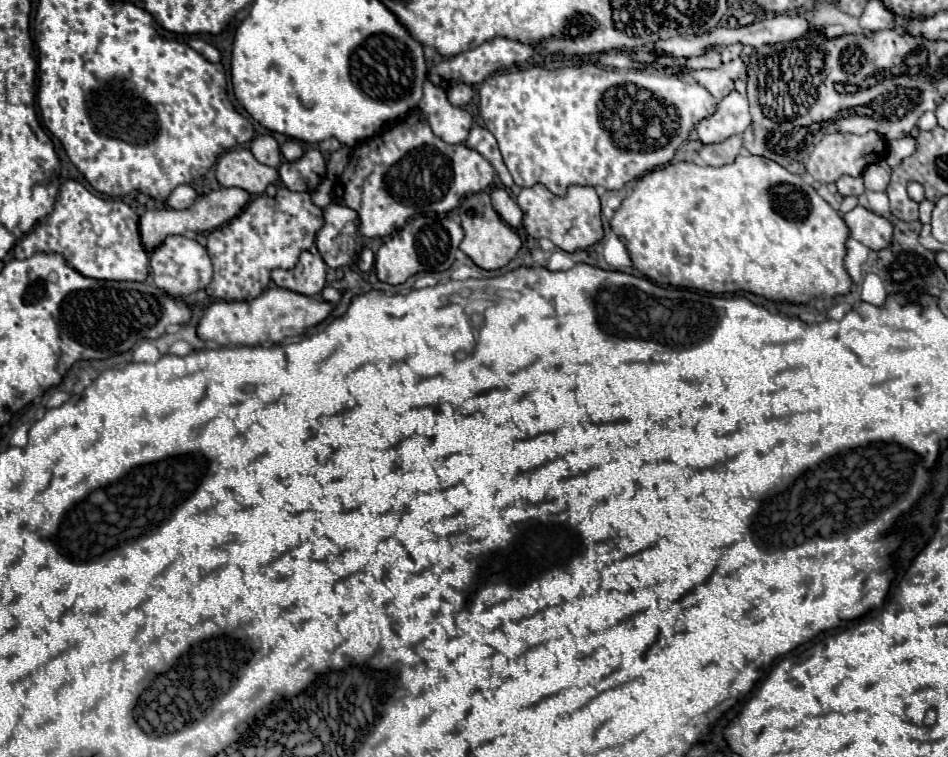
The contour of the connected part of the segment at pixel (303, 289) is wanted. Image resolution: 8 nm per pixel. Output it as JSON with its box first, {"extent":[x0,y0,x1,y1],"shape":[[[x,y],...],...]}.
{"extent":[272,252,326,296],"shape":[[[302,252],[296,268],[274,270],[272,280],[280,288],[288,288],[298,294],[318,296],[326,286],[326,264],[318,252]]]}

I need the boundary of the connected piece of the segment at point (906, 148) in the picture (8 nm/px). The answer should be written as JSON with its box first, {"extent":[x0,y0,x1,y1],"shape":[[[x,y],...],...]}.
{"extent":[886,136,916,168],"shape":[[[912,136],[900,138],[900,140],[890,140],[888,142],[888,158],[886,162],[894,168],[898,166],[906,156],[912,156],[916,152],[916,140]]]}

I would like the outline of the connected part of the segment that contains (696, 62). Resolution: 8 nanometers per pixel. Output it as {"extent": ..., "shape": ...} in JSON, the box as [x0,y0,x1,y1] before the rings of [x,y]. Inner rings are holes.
{"extent":[688,50,722,70],"shape":[[[708,50],[704,56],[690,58],[690,60],[688,60],[688,66],[690,66],[692,70],[712,70],[712,68],[720,68],[720,66],[722,66],[722,62],[720,62],[718,52]]]}

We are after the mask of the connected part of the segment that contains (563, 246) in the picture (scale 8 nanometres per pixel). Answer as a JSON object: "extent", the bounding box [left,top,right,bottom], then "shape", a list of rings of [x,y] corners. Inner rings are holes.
{"extent":[516,184,604,252],"shape":[[[536,184],[532,188],[522,188],[516,202],[524,212],[526,232],[532,238],[550,238],[564,252],[586,250],[604,238],[600,198],[592,186],[570,186],[568,194],[558,198],[544,186]]]}

